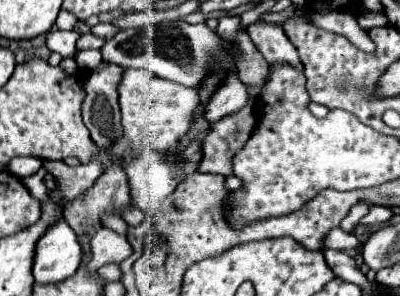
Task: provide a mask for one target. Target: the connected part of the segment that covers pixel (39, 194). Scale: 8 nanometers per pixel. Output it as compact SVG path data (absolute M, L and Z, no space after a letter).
M40 168L34 176L24 178L24 186L26 186L26 190L30 192L30 196L32 196L32 198L36 198L36 200L40 200L40 202L50 200L50 194L48 194L48 190L46 190L44 182L42 182L44 174L46 174L46 170L44 170L44 168Z

